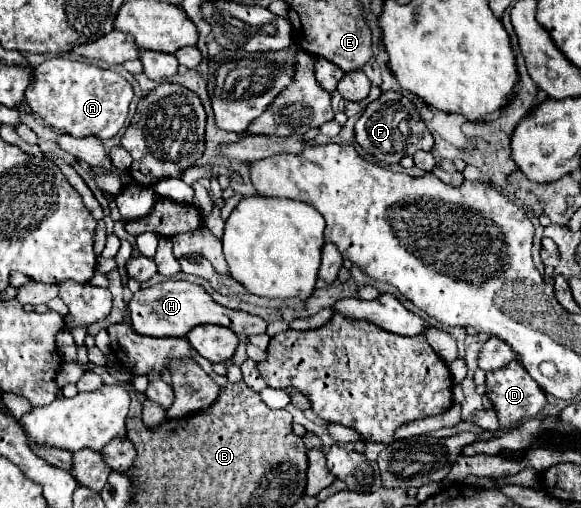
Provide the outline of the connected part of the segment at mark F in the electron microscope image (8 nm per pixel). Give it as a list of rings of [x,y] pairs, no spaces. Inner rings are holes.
[[[390,91],[390,93],[392,97],[388,97],[388,93],[382,93],[376,101],[372,101],[364,109],[362,117],[356,121],[356,127],[354,127],[356,141],[364,147],[366,153],[370,153],[376,161],[384,165],[400,163],[402,157],[410,157],[416,151],[432,151],[434,147],[434,137],[426,129],[412,101],[402,93],[396,93],[396,91]]]

